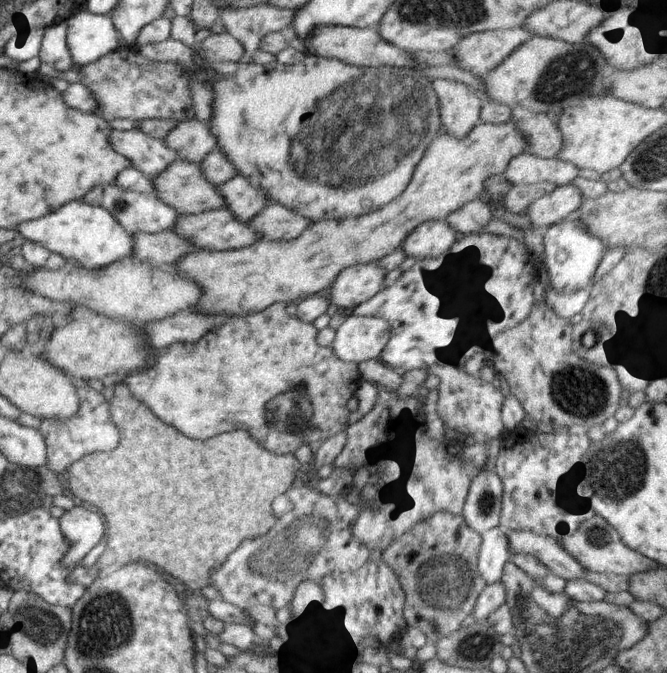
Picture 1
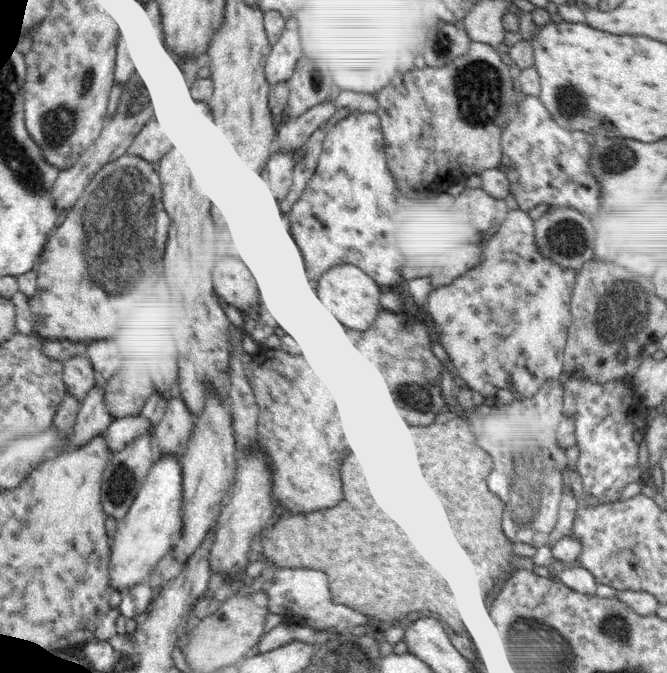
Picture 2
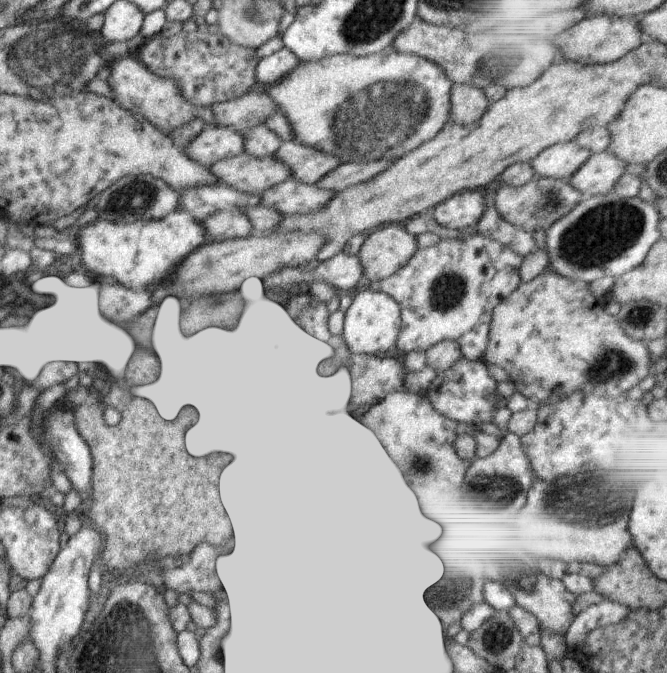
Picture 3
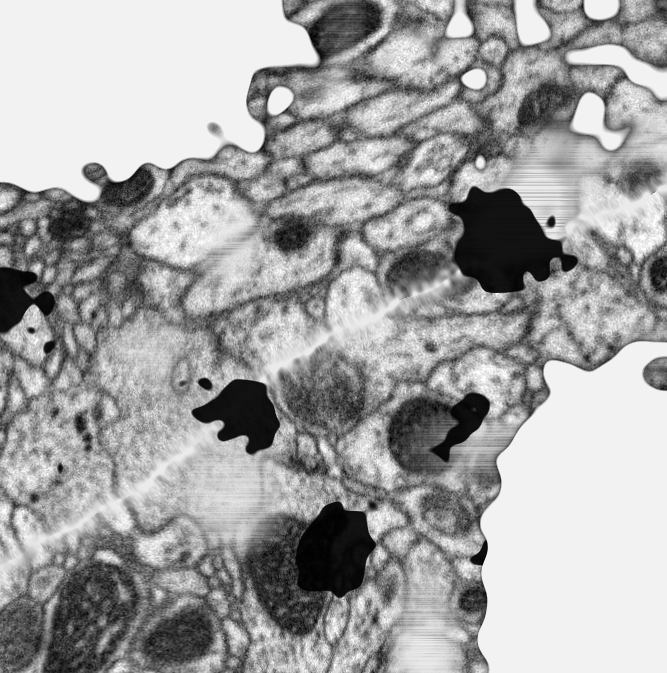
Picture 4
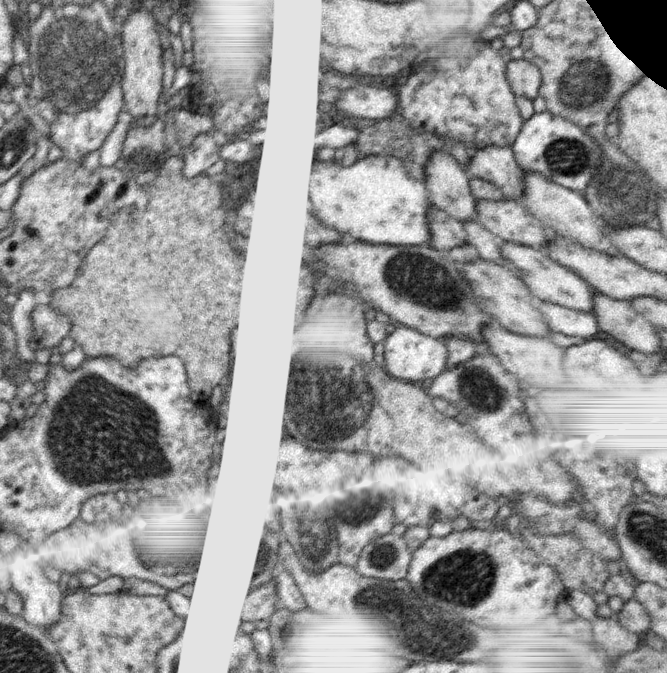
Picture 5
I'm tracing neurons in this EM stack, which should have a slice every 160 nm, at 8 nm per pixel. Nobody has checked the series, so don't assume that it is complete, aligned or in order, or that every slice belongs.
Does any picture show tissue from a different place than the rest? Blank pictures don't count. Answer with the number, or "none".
none

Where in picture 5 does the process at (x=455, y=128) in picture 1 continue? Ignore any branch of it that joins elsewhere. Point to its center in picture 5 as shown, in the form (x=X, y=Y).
(x=660, y=314)

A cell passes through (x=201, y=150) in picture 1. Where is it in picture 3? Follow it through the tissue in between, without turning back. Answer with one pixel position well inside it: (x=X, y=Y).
(x=242, y=114)

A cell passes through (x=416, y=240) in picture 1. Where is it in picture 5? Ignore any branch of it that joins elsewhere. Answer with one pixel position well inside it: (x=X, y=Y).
(x=597, y=367)

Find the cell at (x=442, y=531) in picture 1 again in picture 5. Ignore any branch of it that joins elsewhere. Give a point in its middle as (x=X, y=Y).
(x=260, y=603)

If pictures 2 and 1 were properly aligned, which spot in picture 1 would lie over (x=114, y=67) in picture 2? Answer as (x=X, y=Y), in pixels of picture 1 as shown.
(x=503, y=26)

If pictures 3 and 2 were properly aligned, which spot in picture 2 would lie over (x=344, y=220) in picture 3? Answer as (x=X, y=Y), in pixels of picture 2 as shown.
(x=188, y=289)

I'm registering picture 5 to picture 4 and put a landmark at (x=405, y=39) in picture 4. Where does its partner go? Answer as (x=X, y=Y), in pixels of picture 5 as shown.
(x=601, y=206)

